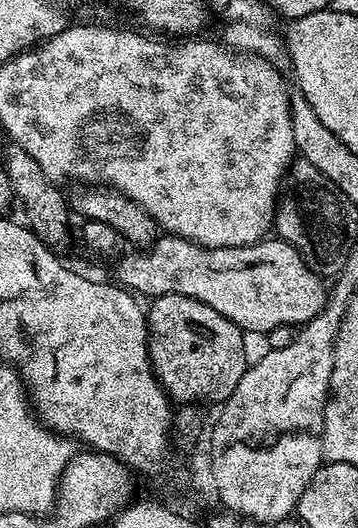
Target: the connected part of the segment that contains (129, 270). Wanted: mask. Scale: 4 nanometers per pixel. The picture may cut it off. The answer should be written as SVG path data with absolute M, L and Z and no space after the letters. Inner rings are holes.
M164 233L151 245L129 251L132 252L122 256L116 263L114 279L119 286L141 296L181 295L197 299L210 305L214 313L222 313L222 317L238 325L245 333L267 333L275 327L296 327L308 323L318 317L330 294L329 288L324 288L325 280L308 266L308 262L292 248L291 243L280 237L265 237L245 247L199 247L188 239Z

